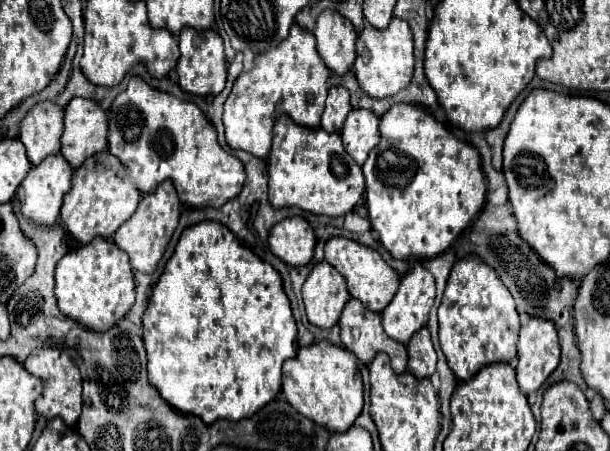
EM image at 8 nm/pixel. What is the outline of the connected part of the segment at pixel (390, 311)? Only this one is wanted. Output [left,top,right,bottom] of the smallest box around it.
[381,264,435,344]

